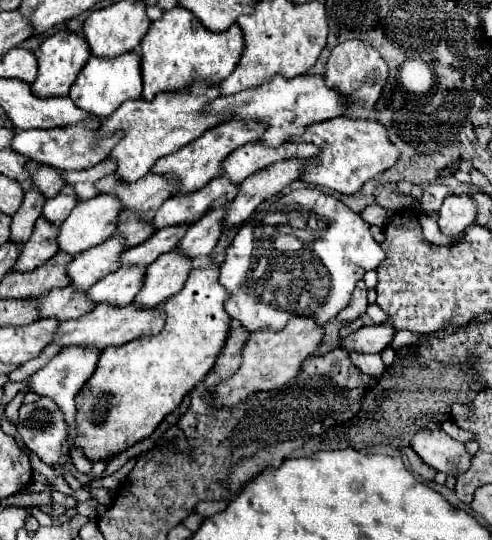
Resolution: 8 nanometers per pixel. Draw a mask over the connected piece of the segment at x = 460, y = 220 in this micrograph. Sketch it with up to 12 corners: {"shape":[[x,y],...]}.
{"shape":[[452,194],[440,208],[440,230],[460,236],[476,220],[468,194]]}

